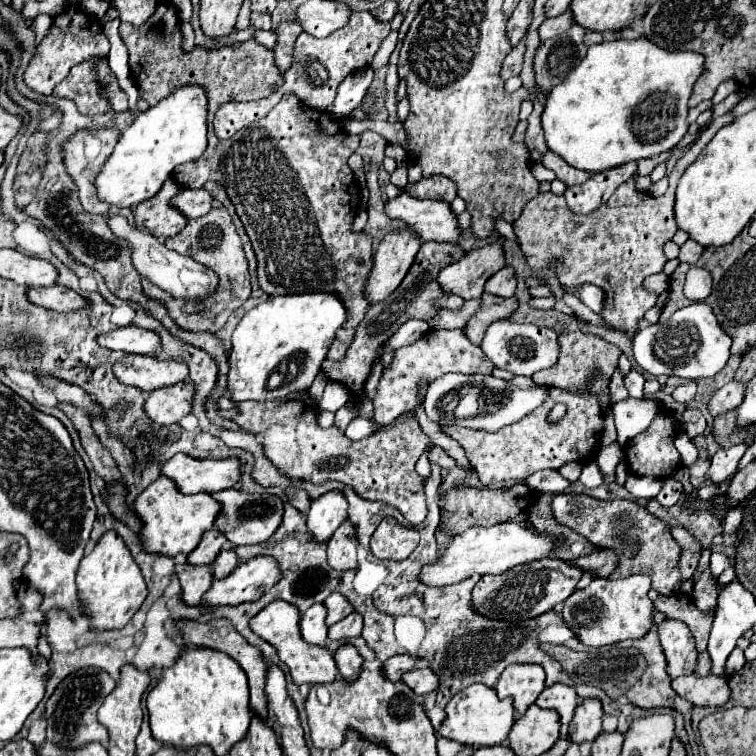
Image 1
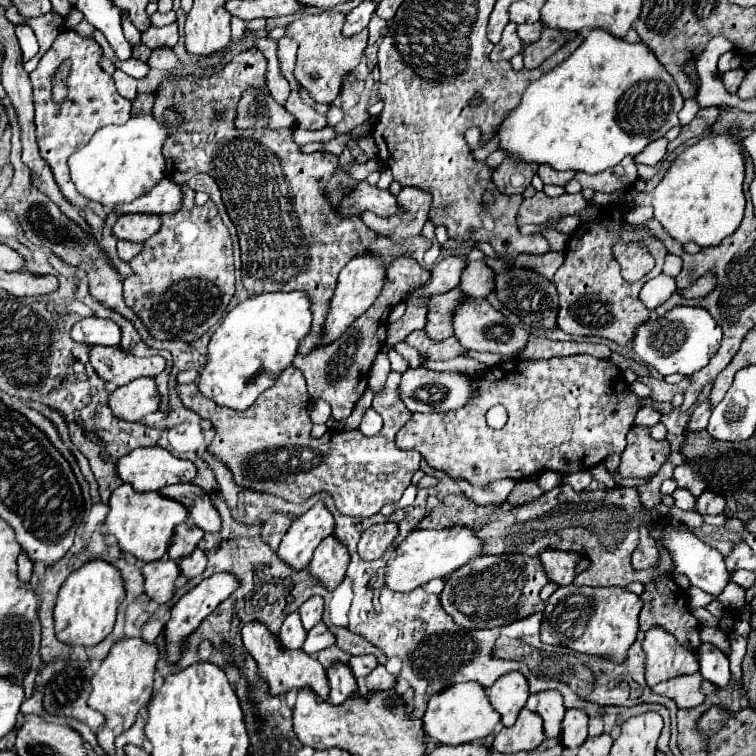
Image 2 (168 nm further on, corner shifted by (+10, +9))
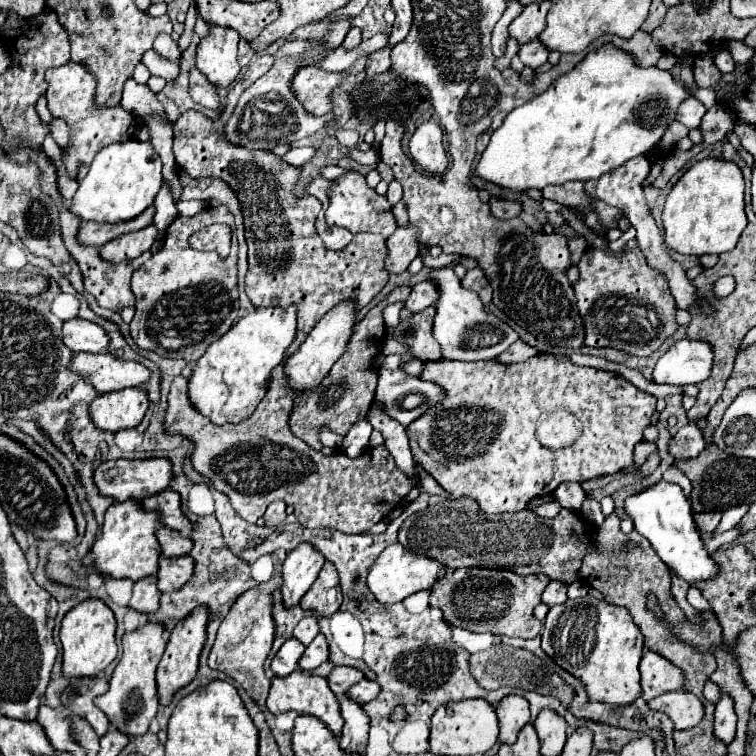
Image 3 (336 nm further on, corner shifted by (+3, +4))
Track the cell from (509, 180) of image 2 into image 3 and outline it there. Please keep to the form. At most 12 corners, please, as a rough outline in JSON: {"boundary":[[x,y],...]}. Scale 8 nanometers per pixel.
{"boundary":[[490,199],[496,219],[514,219],[520,215],[520,203]]}

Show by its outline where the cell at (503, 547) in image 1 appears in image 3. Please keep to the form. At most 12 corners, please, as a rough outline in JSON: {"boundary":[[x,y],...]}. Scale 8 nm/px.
{"boundary":[[392,543],[366,585],[392,605],[430,589],[444,565]]}

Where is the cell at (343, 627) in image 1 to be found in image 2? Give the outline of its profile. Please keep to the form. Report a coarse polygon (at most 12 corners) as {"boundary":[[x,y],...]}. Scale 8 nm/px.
{"boundary":[[325,622],[315,624],[305,644],[307,654],[333,646],[335,636]]}

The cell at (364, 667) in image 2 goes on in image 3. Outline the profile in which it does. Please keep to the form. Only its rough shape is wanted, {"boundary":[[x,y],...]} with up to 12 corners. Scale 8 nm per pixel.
{"boundary":[[334,667],[326,679],[342,695],[364,675],[354,667]]}

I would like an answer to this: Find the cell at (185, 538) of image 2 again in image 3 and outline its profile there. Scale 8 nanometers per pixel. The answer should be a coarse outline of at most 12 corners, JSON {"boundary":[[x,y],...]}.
{"boundary":[[166,527],[156,531],[164,557],[182,557],[192,549],[190,537]]}

